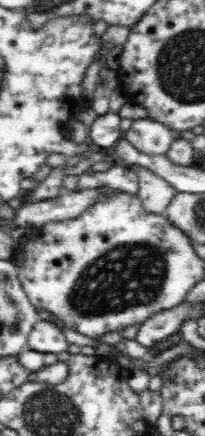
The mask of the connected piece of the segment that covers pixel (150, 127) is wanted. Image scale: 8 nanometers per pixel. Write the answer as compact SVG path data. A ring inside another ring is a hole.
M150 116L133 120L123 136L136 149L150 155L166 155L173 139L171 129Z

